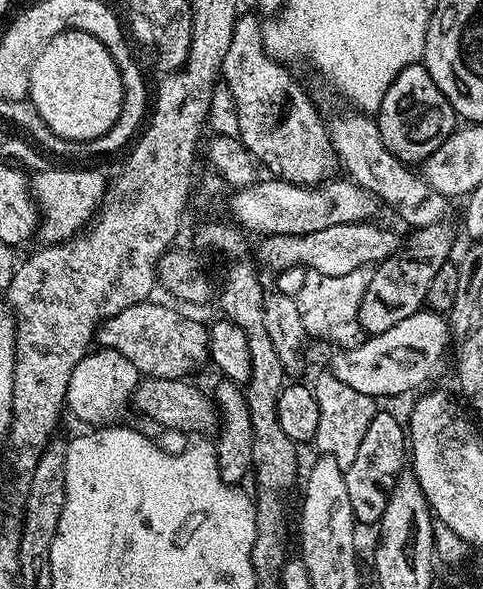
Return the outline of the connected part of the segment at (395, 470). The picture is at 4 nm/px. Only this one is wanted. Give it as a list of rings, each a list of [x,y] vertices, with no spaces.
[[[378,409],[375,417],[371,417],[371,425],[367,425],[367,433],[363,433],[363,442],[355,452],[355,461],[344,468],[347,481],[347,497],[351,497],[353,518],[358,524],[380,524],[383,509],[387,509],[387,501],[391,491],[395,489],[395,481],[407,467],[407,431],[401,423],[385,409]]]

